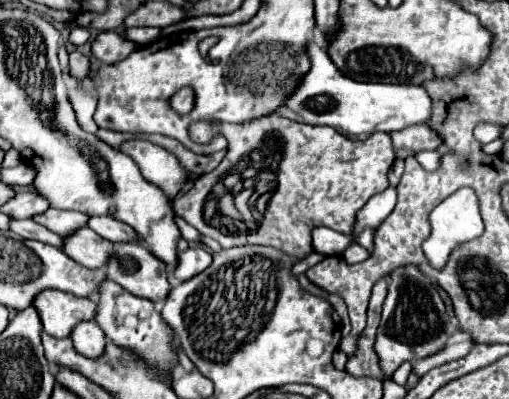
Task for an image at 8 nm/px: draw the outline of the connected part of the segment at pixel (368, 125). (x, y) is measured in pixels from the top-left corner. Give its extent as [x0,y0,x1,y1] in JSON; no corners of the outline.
[274,40,430,140]

